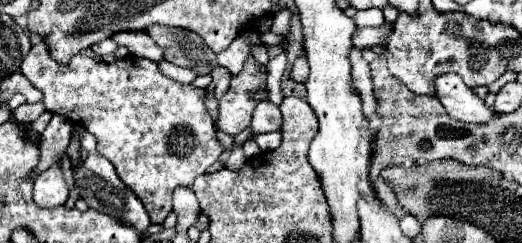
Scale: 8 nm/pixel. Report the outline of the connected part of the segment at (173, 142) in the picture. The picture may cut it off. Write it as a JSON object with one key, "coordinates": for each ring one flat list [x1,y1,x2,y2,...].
{"coordinates":[[36,42,36,44,30,48,28,56,24,58,20,70,22,70,22,74,34,84,34,88,38,88,38,90,44,94,44,100,42,100,42,102,44,102,46,110,56,112,56,114,62,114,62,116,68,116,72,122,82,124,84,128,88,128,88,132,92,132,92,134,96,136,96,140,98,140,98,152,100,152,106,160,112,162,112,166,116,168,118,178,120,178,120,180,138,196,138,200,144,204,144,208,146,208,146,212,148,212,152,224,162,224,162,222,166,220,166,216,172,212,172,192,174,192,174,188,178,188,178,186,192,186,192,182,194,182,200,174,206,174,208,168,210,168,210,166,220,158,220,154,222,154,222,146,220,146,220,142,218,142,218,138,216,138,214,122,212,122,212,118,210,118,210,114,208,114,208,110,206,110,206,106,204,106,206,88,196,88,196,86,192,86,192,84,180,84,180,82,176,82,176,80,164,76,164,74,160,72,160,62,154,62,154,60,148,60,148,58,138,58,138,56,126,56,126,58,122,58,122,60,114,60,114,62,106,64,106,62,98,62,98,60,94,60,94,58,88,58,88,56,82,56,82,54,80,54,80,56,74,56,68,64,56,64,56,62,48,56,48,48,44,48,44,42]]}

